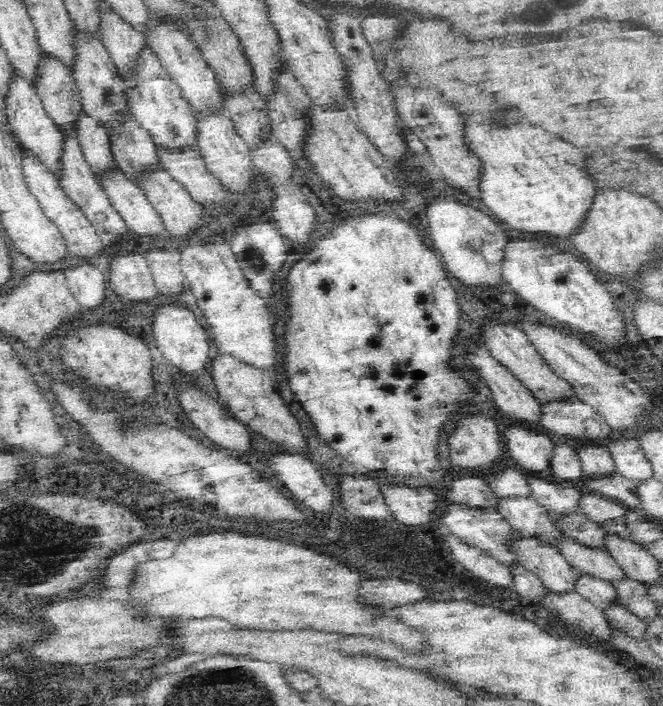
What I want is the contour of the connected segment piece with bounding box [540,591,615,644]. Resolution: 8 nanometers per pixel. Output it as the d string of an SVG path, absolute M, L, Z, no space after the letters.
M577 591L566 595L547 594L540 602L551 614L559 616L576 628L580 628L584 634L602 638L600 642L613 644L613 632L615 631L609 623L606 615L594 608L592 603L584 600Z

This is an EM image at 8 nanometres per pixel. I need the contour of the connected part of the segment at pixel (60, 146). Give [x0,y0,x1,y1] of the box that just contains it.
[7,76,66,180]

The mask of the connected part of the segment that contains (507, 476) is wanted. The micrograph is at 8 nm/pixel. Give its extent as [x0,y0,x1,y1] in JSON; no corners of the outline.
[484,467,533,500]

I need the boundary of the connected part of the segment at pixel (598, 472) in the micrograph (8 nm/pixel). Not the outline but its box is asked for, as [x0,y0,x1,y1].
[576,446,617,480]

